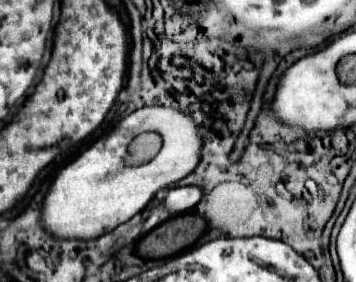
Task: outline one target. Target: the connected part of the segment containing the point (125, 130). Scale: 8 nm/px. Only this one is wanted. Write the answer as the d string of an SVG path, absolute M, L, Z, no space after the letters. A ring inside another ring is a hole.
M164 105L142 107L124 117L108 137L98 139L56 175L44 199L42 223L54 237L62 239L100 237L140 213L160 189L190 175L200 163L202 147L204 139L200 135L200 125L190 113ZM144 131L160 133L164 145L150 163L128 165L128 143Z

